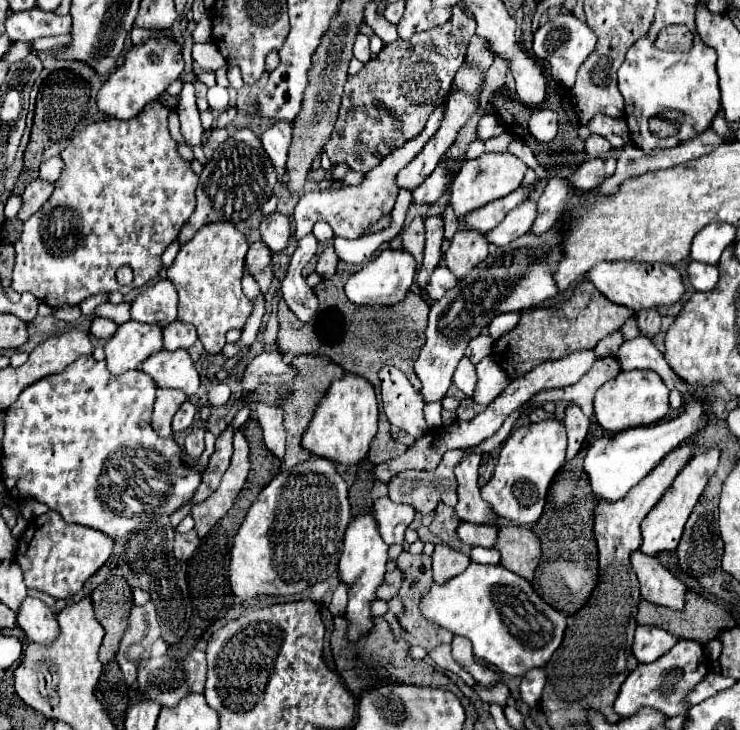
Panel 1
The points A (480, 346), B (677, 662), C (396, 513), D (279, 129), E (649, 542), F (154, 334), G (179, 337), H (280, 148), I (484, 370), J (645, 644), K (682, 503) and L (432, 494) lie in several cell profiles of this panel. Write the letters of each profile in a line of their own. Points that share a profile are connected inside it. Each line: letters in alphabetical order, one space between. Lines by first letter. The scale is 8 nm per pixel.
A
B
C
D H
E K
F
G
I
J
L

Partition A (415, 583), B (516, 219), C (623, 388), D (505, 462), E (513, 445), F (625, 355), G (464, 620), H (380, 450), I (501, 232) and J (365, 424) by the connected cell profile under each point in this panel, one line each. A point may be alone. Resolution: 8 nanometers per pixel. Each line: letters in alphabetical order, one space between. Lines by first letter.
A
B I
C
D E
F
G
H
J

